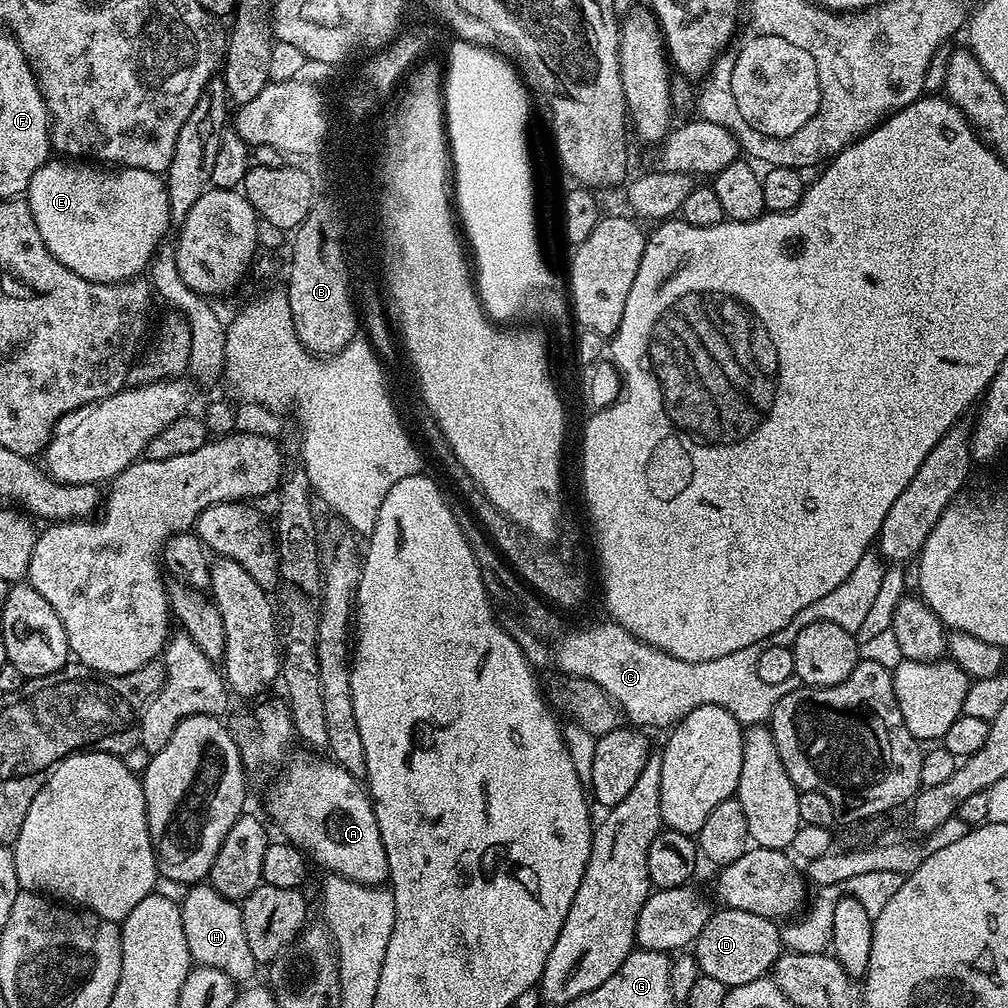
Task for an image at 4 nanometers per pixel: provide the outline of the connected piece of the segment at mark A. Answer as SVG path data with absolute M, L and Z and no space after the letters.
M319 755L296 756L283 765L279 773L280 781L268 800L268 812L287 843L293 844L301 852L312 856L329 873L336 873L356 883L366 885L383 885L388 878L386 850L382 846L382 834L378 830L378 818L372 809L372 798L365 785L354 777L343 766L331 759L319 760Z

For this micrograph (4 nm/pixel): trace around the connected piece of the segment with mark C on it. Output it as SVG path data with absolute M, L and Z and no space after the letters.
M607 623L568 632L559 641L556 664L561 669L557 669L568 676L581 676L602 686L602 690L606 690L608 697L620 707L621 713L633 720L629 720L633 725L645 729L667 729L690 714L690 710L709 704L730 710L741 726L764 726L771 721L774 706L778 706L786 694L794 694L797 687L792 682L770 686L758 678L756 667L764 644L734 650L734 654L726 654L726 658L691 664L650 646L620 624Z

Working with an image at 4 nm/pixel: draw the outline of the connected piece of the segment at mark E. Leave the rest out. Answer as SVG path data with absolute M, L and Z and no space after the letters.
M50 158L41 168L34 170L34 178L30 178L28 183L26 199L30 206L30 214L34 214L34 222L37 223L38 232L45 246L48 247L49 254L56 258L62 266L66 266L74 274L78 274L83 280L92 280L96 284L119 284L121 280L131 280L139 277L149 267L153 256L161 247L162 241L160 239L167 234L168 224L173 223L170 214L170 202L168 201L167 183L157 173L147 172L145 168L120 166L113 170L108 166L97 166L92 162L77 162L72 158Z

